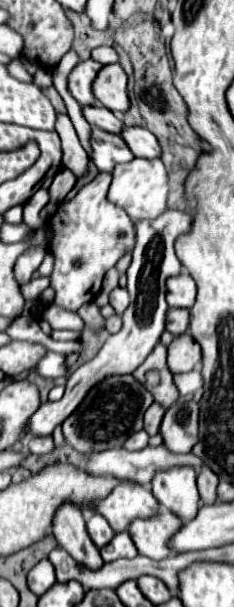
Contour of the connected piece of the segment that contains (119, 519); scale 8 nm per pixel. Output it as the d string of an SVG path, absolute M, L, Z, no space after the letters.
M122 482L110 496L96 504L96 512L108 520L114 532L124 532L132 520L156 516L160 512L160 504L144 486Z

